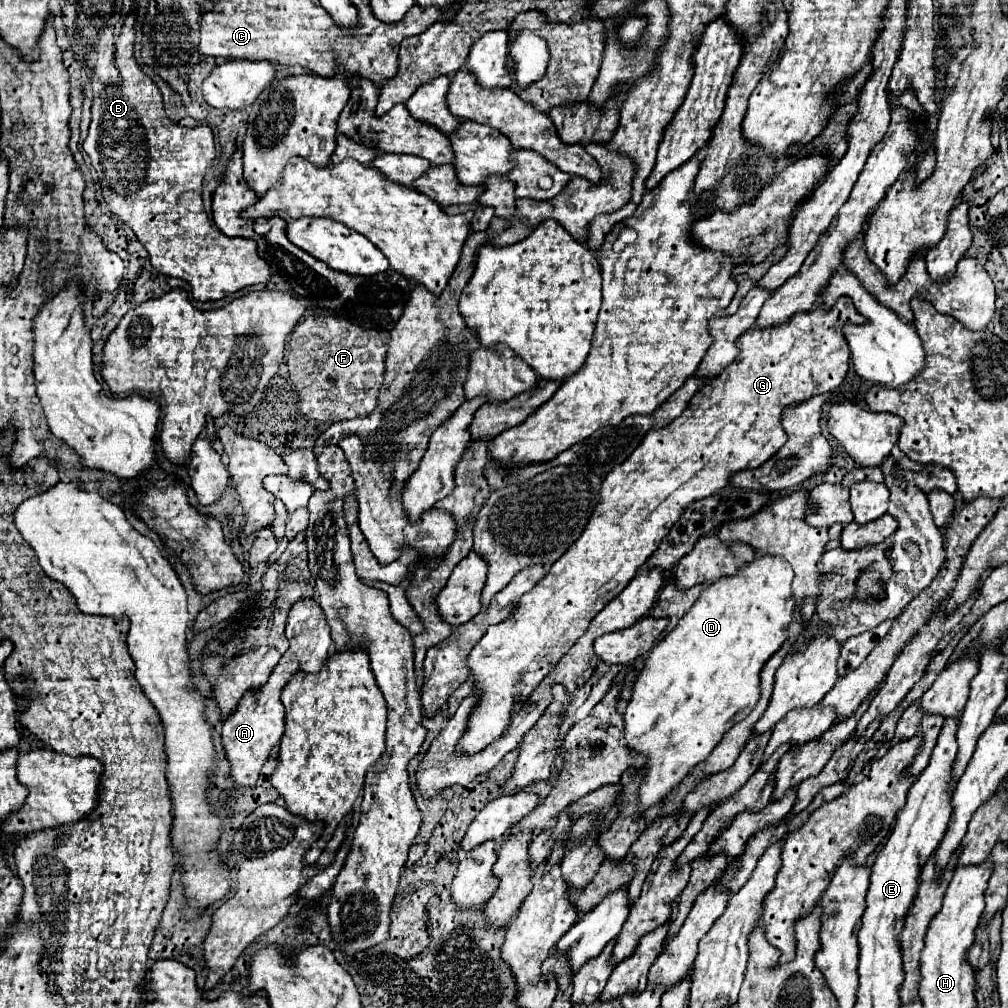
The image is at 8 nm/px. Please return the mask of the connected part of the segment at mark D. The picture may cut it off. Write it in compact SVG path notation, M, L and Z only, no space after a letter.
M760 556L760 558L754 558L750 564L744 564L734 576L724 576L720 580L716 580L714 584L710 584L708 588L704 588L702 596L696 600L696 604L680 618L678 626L668 632L654 648L652 652L648 654L648 660L646 660L646 666L642 668L636 684L634 684L634 692L632 692L632 698L628 702L628 708L624 712L624 720L626 720L626 742L630 746L632 752L638 752L638 754L644 754L648 756L648 774L640 786L640 806L638 806L638 812L636 814L642 814L646 808L650 808L652 804L660 802L672 788L676 788L682 778L690 772L690 768L694 768L696 764L700 764L702 760L706 760L710 756L710 752L714 750L714 746L722 740L722 736L734 726L738 724L740 720L744 720L752 708L756 706L758 698L760 698L760 670L762 666L766 664L766 660L776 654L780 650L780 646L788 640L786 632L788 632L788 626L794 618L794 610L796 610L796 602L794 602L794 596L792 596L792 578L794 578L794 572L792 568L788 566L788 562L780 556Z

